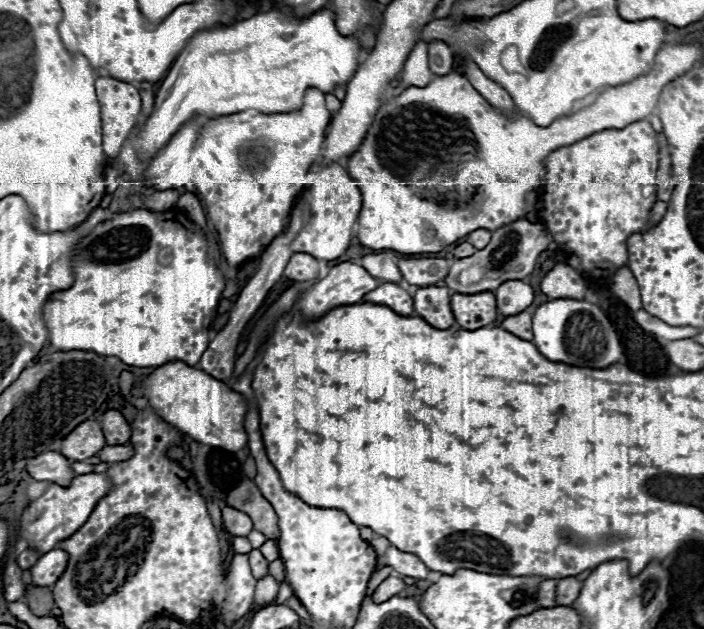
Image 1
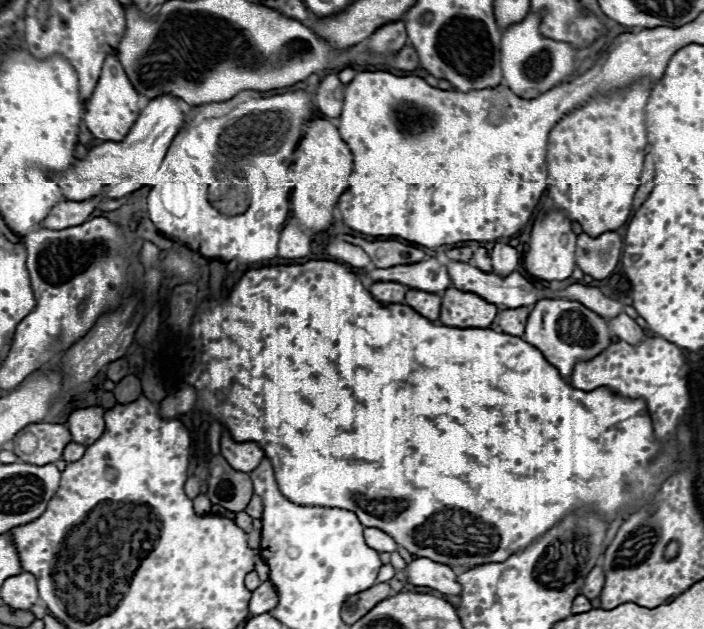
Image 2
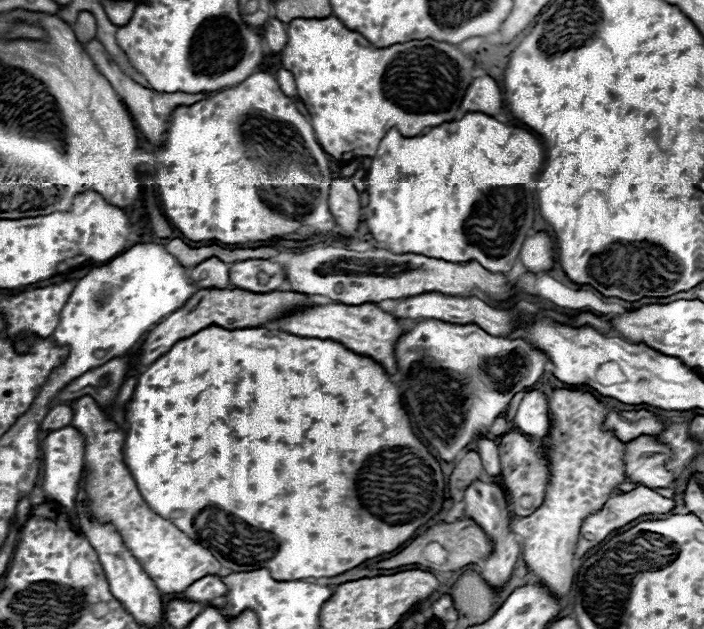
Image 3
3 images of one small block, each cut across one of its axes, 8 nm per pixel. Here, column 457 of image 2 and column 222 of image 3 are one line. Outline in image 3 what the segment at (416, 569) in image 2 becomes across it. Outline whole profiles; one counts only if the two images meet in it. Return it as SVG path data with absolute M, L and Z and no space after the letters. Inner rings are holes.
M208 574L208 576L200 578L200 582L194 582L192 586L188 586L184 596L192 602L208 602L212 598L224 596L226 592L228 592L228 588L222 582L222 576L220 574Z

